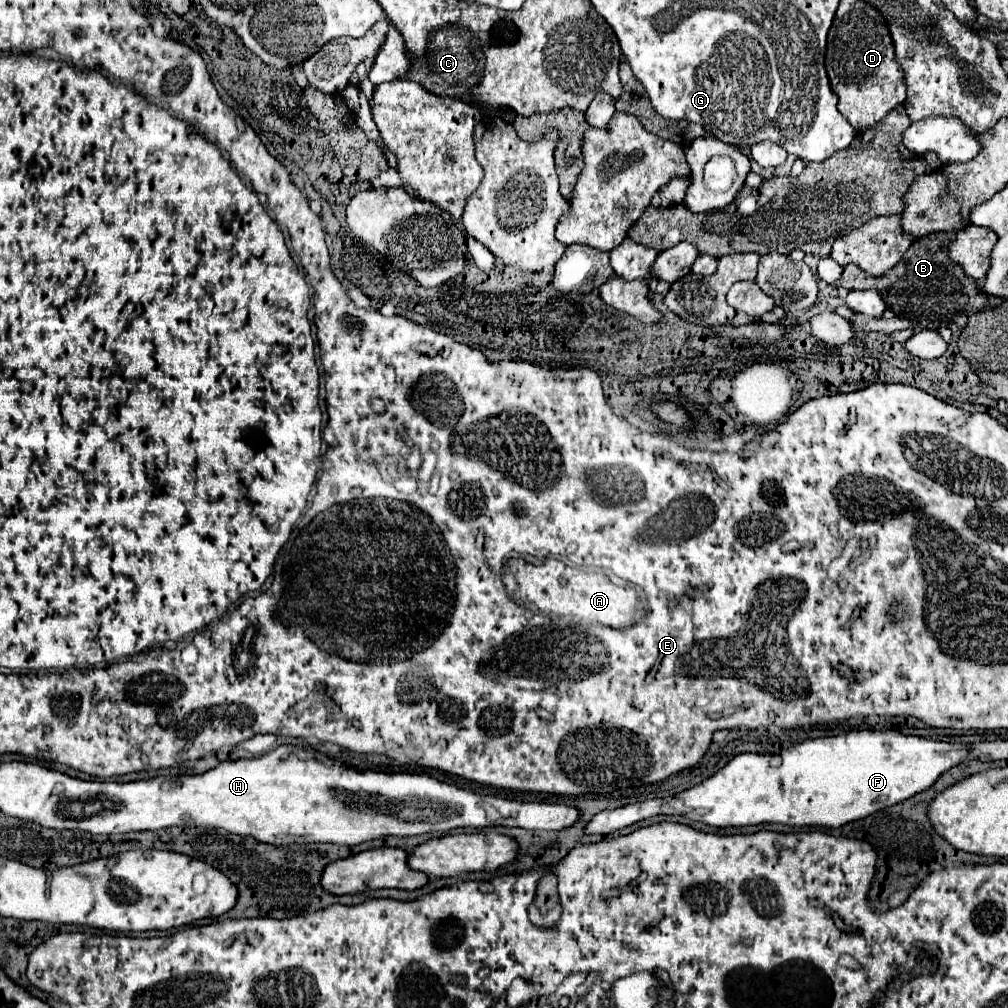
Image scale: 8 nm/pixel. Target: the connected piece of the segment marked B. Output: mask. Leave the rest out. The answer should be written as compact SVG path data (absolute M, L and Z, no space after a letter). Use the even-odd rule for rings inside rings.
M940 232L930 234L924 238L918 238L912 242L908 252L902 256L902 260L890 268L884 276L870 276L864 274L860 268L848 264L844 266L844 272L834 288L844 290L878 290L882 294L882 300L886 302L888 310L892 310L900 318L910 318L916 322L950 322L956 314L972 314L976 310L982 310L988 304L988 298L980 294L980 288L976 280L968 278L960 266L952 264L948 258L948 244L954 240L954 232Z

